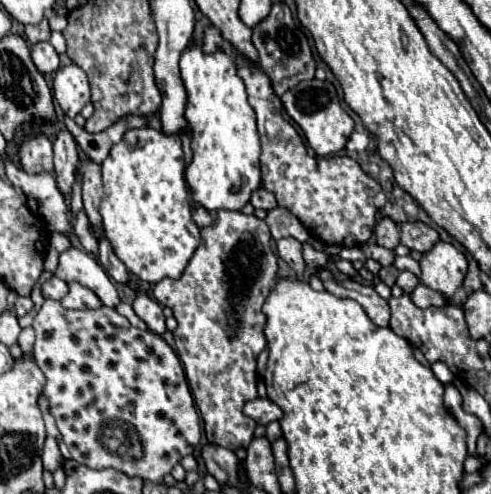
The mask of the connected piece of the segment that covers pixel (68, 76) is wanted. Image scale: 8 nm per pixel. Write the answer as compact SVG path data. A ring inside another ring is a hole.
M76 64L60 68L54 76L54 98L66 116L74 118L90 102L90 86L86 72Z

